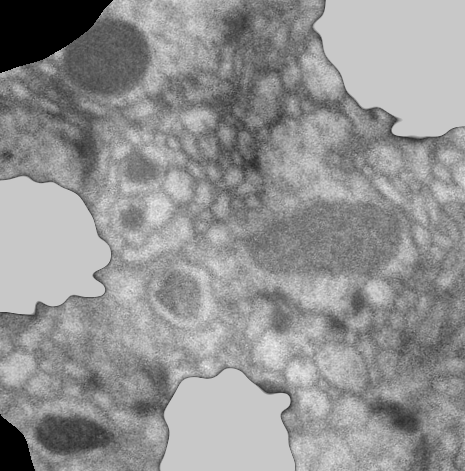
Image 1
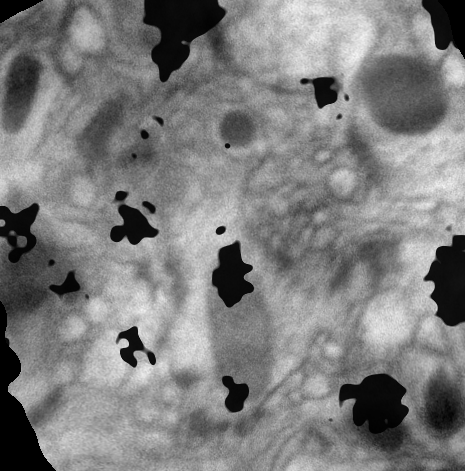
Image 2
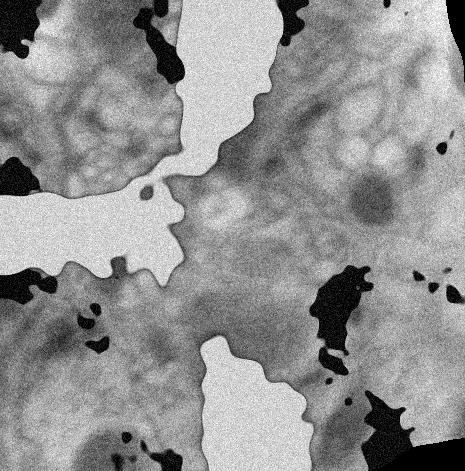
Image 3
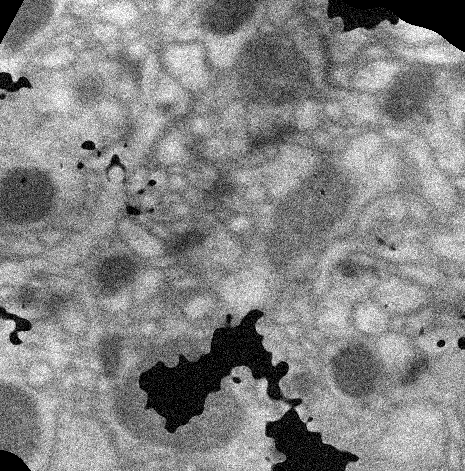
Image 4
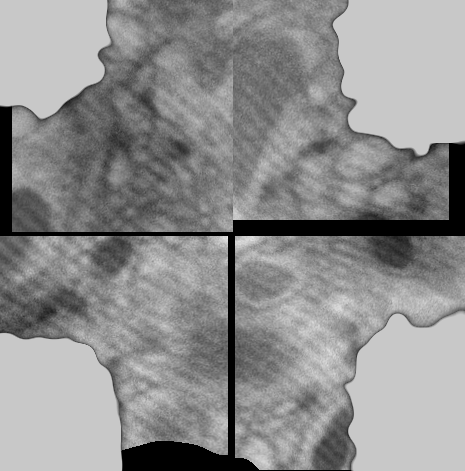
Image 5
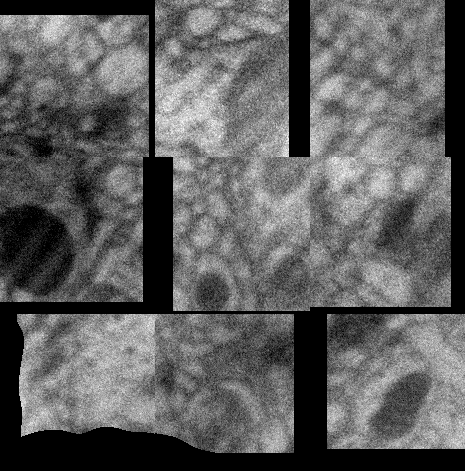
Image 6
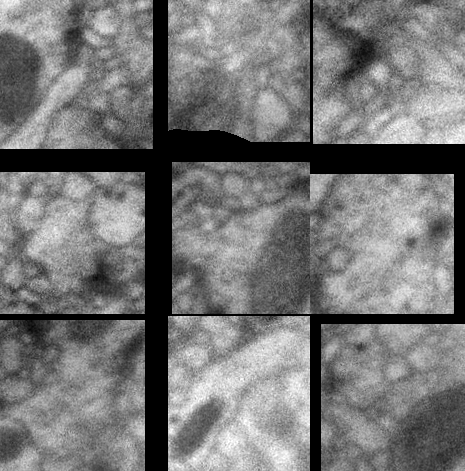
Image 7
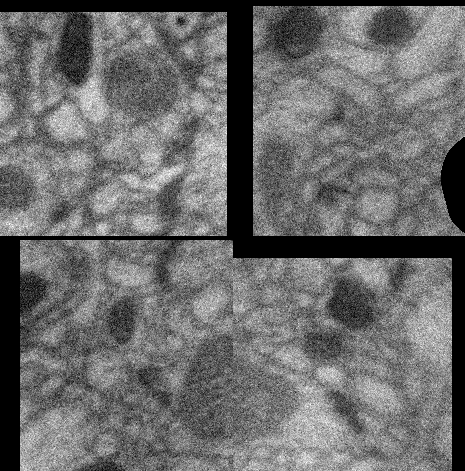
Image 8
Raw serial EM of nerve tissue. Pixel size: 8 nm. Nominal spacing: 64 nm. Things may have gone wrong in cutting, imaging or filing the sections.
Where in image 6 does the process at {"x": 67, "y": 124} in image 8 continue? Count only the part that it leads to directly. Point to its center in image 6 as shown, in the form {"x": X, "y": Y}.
{"x": 123, "y": 73}

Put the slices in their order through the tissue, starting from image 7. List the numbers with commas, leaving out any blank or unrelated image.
7, 2, 6, 1, 5, 3, 4, 8

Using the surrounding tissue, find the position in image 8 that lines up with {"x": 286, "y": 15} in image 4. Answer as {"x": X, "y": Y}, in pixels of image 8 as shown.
{"x": 123, "y": 27}

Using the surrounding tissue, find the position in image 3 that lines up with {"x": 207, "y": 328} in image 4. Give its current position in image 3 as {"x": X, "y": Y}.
{"x": 223, "y": 262}

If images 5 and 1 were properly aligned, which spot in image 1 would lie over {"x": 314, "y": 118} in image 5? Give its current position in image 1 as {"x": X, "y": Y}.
{"x": 353, "y": 301}

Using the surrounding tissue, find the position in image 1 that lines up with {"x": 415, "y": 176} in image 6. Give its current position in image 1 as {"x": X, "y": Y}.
{"x": 316, "y": 406}

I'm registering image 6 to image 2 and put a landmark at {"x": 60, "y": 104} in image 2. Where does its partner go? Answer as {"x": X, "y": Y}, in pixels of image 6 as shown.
{"x": 364, "y": 379}

